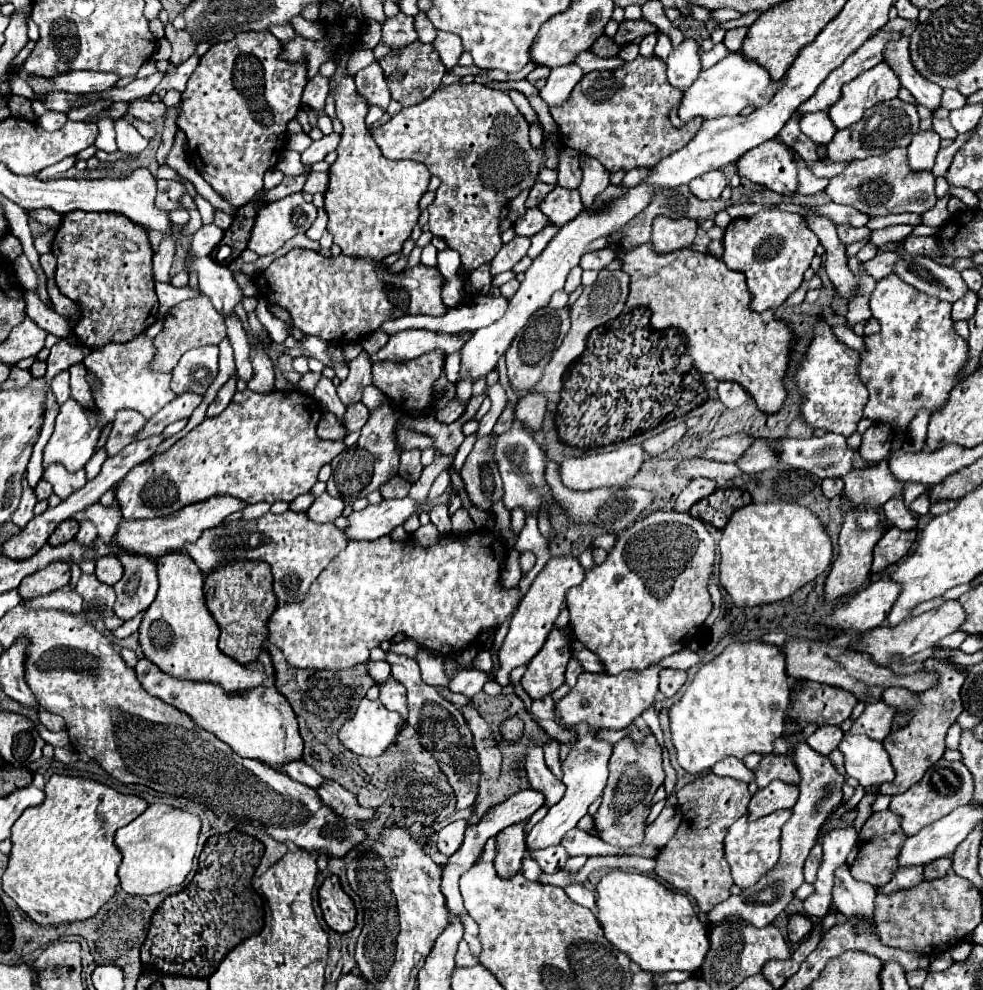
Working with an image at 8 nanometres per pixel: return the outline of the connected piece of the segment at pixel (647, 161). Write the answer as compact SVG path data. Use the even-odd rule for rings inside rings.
M637 57L625 61L615 71L591 71L575 85L571 97L561 107L551 107L551 115L559 125L561 141L579 153L587 153L603 163L607 171L631 171L635 167L653 167L663 157L683 149L703 125L703 117L695 117L683 127L673 127L669 113L681 105L683 91L667 79L667 63L657 57Z

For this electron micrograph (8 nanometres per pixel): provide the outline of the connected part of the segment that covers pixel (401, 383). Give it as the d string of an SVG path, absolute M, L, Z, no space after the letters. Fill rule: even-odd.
M425 353L411 361L377 361L373 363L373 385L383 391L393 405L401 405L411 411L423 411L433 399L433 383L441 375L445 353Z

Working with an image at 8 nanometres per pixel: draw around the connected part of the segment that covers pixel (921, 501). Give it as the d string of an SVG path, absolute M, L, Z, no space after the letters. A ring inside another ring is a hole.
M925 491L921 496L916 498L910 505L910 509L918 516L928 513L930 508L930 499L928 491Z

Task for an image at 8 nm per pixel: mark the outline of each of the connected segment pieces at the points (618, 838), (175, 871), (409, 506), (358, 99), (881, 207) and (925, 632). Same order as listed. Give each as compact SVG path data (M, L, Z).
M649 733L641 743L635 743L631 737L623 737L619 743L615 743L609 761L609 781L603 791L603 803L593 817L599 837L617 847L641 845L649 803L663 779L663 747L657 743L653 733Z
M165 803L149 805L135 821L121 827L115 833L115 843L123 853L123 863L119 867L123 891L131 895L151 895L181 885L191 871L199 831L201 819L197 815Z
M409 497L369 505L363 511L353 511L347 517L349 525L343 529L343 535L347 541L375 541L383 535L389 535L397 525L403 525L405 519L415 511L415 501Z
M349 45L337 49L337 71L329 79L337 105L335 113L343 123L343 133L337 147L339 157L329 169L329 189L325 193L325 211L329 215L327 231L333 235L333 241L341 247L343 255L381 261L387 255L399 253L417 225L421 213L419 199L427 191L431 173L423 163L391 161L383 157L375 139L365 129L369 105L357 91L353 75L347 73L351 53L353 49Z
M896 147L891 153L877 157L867 157L863 161L853 161L843 173L829 179L825 193L833 203L851 205L861 213L871 217L889 213L919 213L923 215L935 203L935 177L931 171L913 171L907 163L907 149Z
M949 599L949 601L945 601L941 607L931 609L931 611L927 611L927 613L923 613L923 615L919 615L919 617L913 617L913 619L909 619L909 621L903 621L903 623L899 623L897 627L889 627L889 625L885 627L885 625L881 625L881 627L871 629L871 633L865 633L865 635L863 635L863 639L861 639L861 643L859 643L859 649L871 653L871 655L873 655L873 661L875 661L877 665L883 665L883 667L885 667L885 665L889 665L889 655L901 653L903 657L909 657L909 655L913 655L913 653L917 653L917 651L923 651L923 649L927 649L927 647L933 647L933 645L937 645L943 637L955 633L963 623L965 623L965 609L961 607L959 601Z

